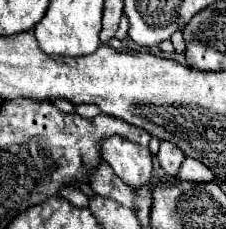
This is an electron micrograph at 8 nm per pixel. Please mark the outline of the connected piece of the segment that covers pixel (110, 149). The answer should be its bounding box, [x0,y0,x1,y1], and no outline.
[101,137,151,189]

